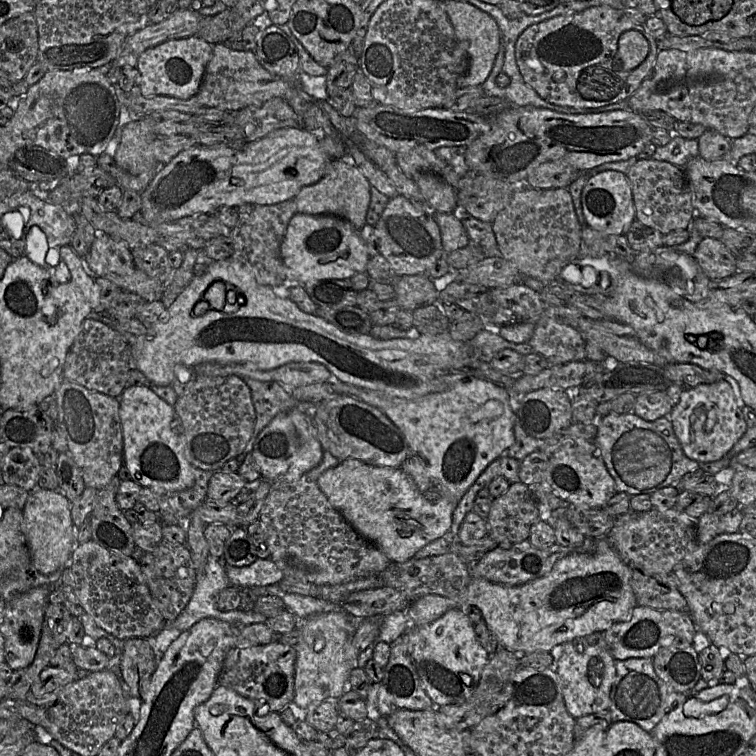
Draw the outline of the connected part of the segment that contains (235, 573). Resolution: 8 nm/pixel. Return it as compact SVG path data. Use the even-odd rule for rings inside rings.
M258 558L250 566L226 566L225 569L230 583L243 589L278 584L284 578L283 572L271 559Z

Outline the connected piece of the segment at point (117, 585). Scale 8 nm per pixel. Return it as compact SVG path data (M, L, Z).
M92 539L74 549L68 563L74 575L73 592L95 623L120 640L149 638L166 626L140 563L129 556L111 553Z

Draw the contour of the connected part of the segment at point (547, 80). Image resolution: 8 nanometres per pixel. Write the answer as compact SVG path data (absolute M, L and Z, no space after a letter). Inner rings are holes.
M607 5L530 25L515 45L517 66L525 83L547 102L574 108L599 108L628 100L652 74L658 52L658 40L644 24L636 23L623 10ZM630 30L638 31L646 38L649 53L637 68L625 71L618 56L618 41L622 33Z

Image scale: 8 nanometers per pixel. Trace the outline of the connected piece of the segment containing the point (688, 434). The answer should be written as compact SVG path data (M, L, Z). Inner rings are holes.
M724 379L712 384L700 384L687 388L679 402L673 406L669 418L685 455L700 464L718 461L723 458L745 434L747 424L742 410L736 403L731 385Z

